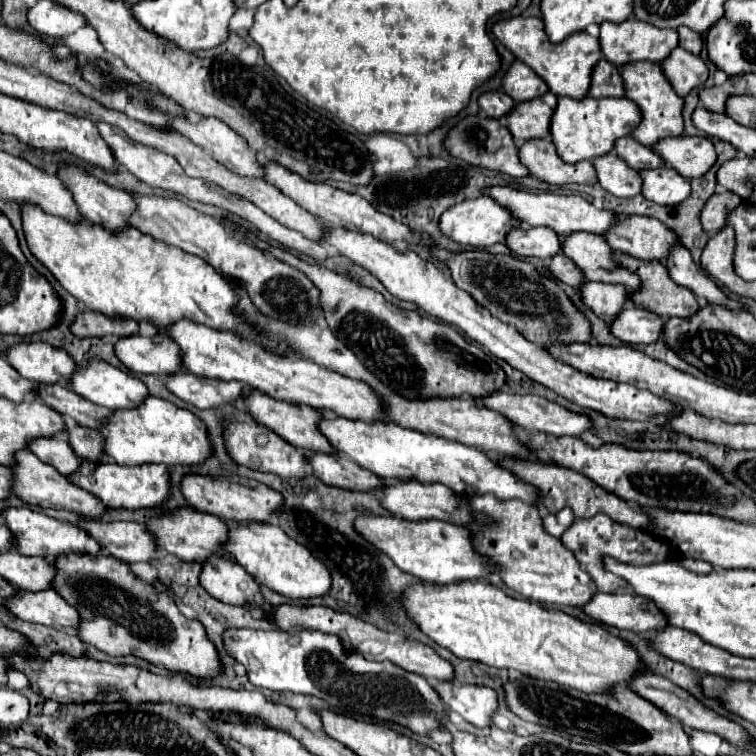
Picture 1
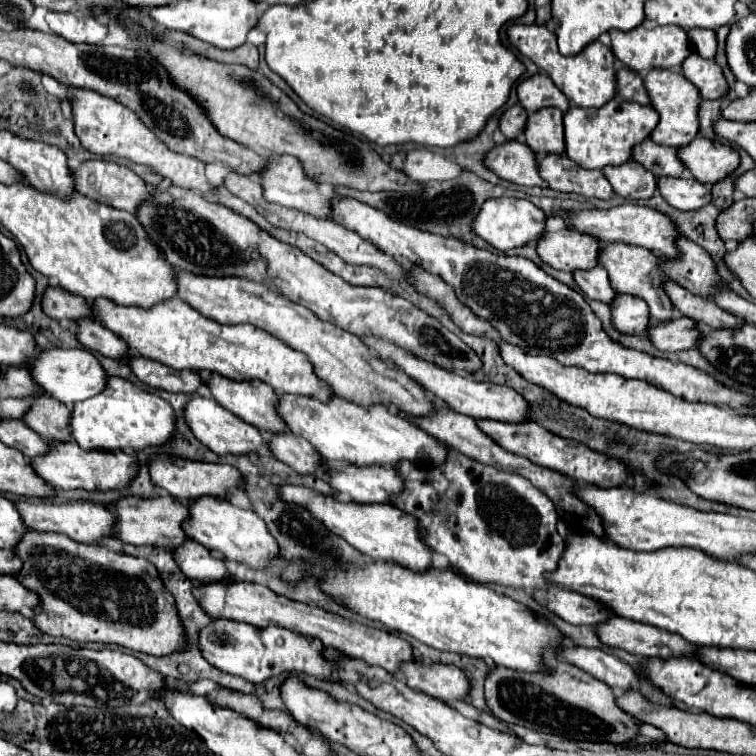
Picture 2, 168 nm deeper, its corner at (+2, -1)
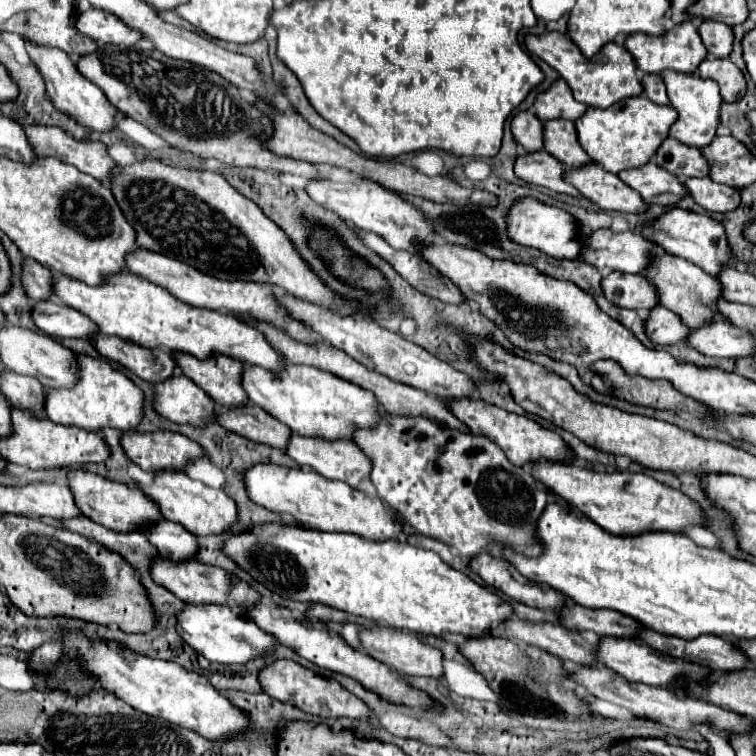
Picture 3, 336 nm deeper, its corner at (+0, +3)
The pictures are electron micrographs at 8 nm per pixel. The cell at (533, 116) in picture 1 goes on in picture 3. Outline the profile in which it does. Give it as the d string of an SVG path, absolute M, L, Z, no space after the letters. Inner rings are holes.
M553 119L545 123L545 151L563 161L565 167L579 169L583 165L593 163L577 141L575 123L565 119Z

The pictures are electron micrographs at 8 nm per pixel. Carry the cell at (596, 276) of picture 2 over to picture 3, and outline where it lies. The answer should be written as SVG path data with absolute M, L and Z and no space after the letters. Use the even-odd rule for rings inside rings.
M611 271L607 277L603 277L601 285L605 285L605 297L617 307L651 311L659 305L657 287L643 275Z

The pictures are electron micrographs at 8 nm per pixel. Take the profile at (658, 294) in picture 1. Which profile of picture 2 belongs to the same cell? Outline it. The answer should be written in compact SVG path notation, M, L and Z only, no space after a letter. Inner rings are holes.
M667 279L663 283L663 289L669 295L673 307L679 313L683 313L685 317L689 317L695 323L699 323L699 325L707 325L711 329L723 329L723 327L725 329L733 329L733 327L743 323L743 321L737 321L725 309L721 309L715 303L711 303L709 299L705 299L701 295L695 295L695 293L689 293L687 289L683 289L681 285L677 285L671 279Z

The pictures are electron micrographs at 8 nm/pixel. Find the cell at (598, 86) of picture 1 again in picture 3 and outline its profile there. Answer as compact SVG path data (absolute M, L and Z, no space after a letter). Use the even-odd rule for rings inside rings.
M645 75L643 77L643 85L645 85L645 95L657 103L657 105L669 105L669 97L665 91L665 83L661 79L661 75Z

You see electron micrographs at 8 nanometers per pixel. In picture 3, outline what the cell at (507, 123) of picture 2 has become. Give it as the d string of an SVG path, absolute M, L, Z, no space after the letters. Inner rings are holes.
M521 111L511 121L511 131L515 135L515 141L521 143L529 153L543 149L543 123L539 131L539 119L535 111Z

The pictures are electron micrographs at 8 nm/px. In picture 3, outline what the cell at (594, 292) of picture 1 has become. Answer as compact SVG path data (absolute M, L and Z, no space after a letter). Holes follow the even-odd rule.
M659 305L651 311L651 317L647 319L647 335L653 343L675 345L687 341L687 337L691 335L691 327L687 327L681 317Z

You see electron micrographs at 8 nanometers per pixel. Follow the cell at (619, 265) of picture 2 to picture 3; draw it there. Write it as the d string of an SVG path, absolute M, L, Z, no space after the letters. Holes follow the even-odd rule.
M659 253L653 265L649 265L649 269L645 271L645 275L649 277L649 281L657 285L657 293L661 297L659 303L671 309L673 313L677 313L685 321L685 325L689 325L691 329L711 325L713 321L727 321L727 319L715 319L719 313L717 301L721 299L721 291L723 291L721 283L715 277L701 271L697 265L669 253Z

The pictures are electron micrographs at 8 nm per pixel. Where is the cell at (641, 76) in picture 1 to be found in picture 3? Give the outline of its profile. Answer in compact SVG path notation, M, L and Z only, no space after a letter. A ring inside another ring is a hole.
M673 71L661 73L661 75L667 85L669 101L679 113L679 119L671 129L671 137L675 137L677 141L689 147L699 147L699 149L707 147L717 135L717 127L719 127L719 107L723 103L719 95L719 85L711 79L701 79L699 75L685 75L685 73L673 73Z

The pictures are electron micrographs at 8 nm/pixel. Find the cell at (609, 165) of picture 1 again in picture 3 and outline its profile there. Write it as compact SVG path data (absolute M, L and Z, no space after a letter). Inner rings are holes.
M653 161L637 169L621 171L619 179L627 183L631 189L639 191L645 203L677 207L679 201L687 197L685 183L677 175L655 165Z

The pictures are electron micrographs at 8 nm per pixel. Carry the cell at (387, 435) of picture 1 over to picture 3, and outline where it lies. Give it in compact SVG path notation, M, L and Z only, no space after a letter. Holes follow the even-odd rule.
M285 363L285 367L277 373L251 365L243 369L241 385L251 403L277 417L293 433L307 437L349 439L355 427L373 427L381 423L383 417L377 401L373 401L365 389L357 389L357 385L341 381L341 377L333 377L333 373L325 373L309 365Z

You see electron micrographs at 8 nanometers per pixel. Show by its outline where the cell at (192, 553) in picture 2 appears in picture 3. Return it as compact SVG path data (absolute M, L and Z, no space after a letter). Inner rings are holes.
M167 519L149 525L147 529L143 529L143 533L163 557L169 557L173 561L193 559L199 549L195 537L187 529L183 529L183 525L177 525Z

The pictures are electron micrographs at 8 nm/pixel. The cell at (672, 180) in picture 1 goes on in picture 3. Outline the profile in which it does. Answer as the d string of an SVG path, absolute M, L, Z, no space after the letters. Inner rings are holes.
M709 177L705 179L687 179L687 189L689 195L707 211L711 213L727 213L739 207L741 203L741 195L739 189L729 187L729 185L721 185L711 181Z

